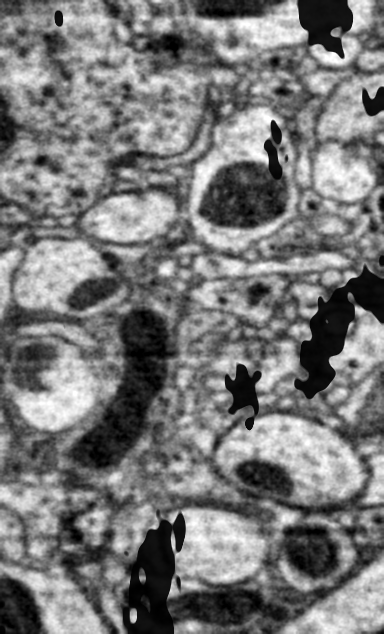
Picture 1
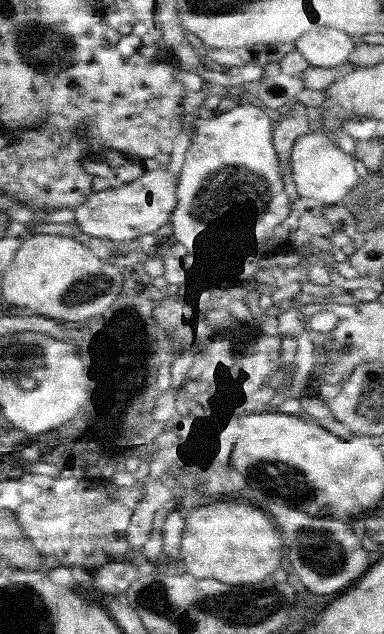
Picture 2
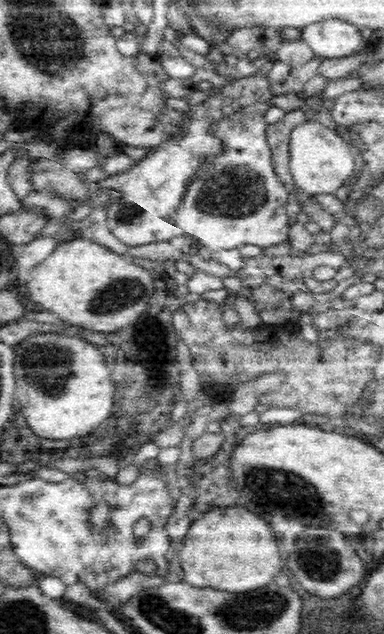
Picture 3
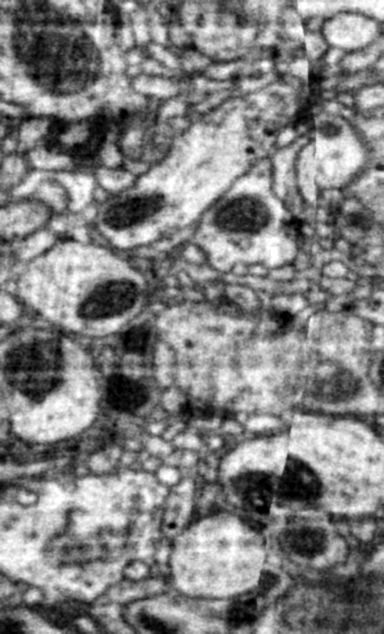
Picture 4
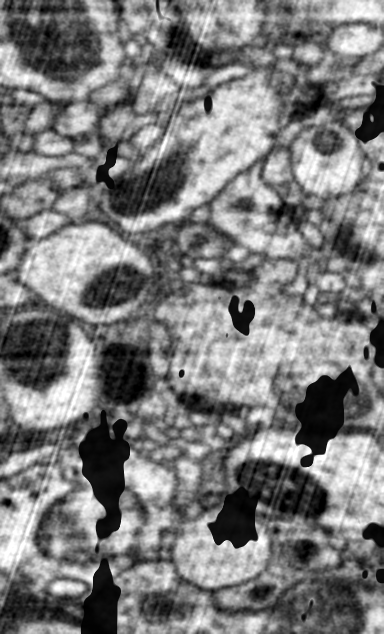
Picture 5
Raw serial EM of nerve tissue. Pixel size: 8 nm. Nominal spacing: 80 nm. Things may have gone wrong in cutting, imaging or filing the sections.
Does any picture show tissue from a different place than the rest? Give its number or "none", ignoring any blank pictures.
none

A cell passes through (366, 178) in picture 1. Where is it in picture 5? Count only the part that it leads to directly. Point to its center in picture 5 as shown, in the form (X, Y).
(327, 161)

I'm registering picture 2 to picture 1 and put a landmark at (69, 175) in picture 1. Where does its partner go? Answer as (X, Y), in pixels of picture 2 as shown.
(56, 175)

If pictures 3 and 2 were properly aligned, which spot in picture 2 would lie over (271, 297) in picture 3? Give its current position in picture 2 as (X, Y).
(246, 290)

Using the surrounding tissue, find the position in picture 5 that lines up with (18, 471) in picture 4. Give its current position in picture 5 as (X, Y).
(19, 459)

